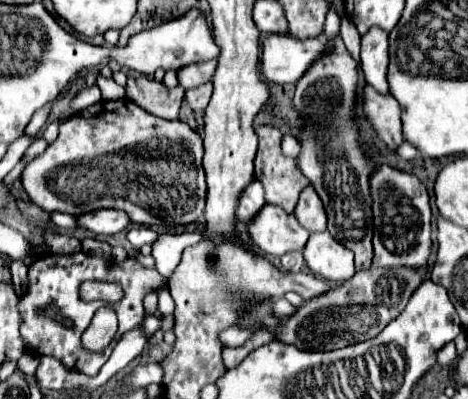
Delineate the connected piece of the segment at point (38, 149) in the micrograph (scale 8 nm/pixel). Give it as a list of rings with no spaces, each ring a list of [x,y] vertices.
[[[40,137],[40,139],[36,139],[36,141],[26,149],[26,153],[24,153],[24,161],[28,161],[28,163],[30,163],[30,159],[38,157],[46,147],[48,147],[48,143],[46,143],[42,137]]]

